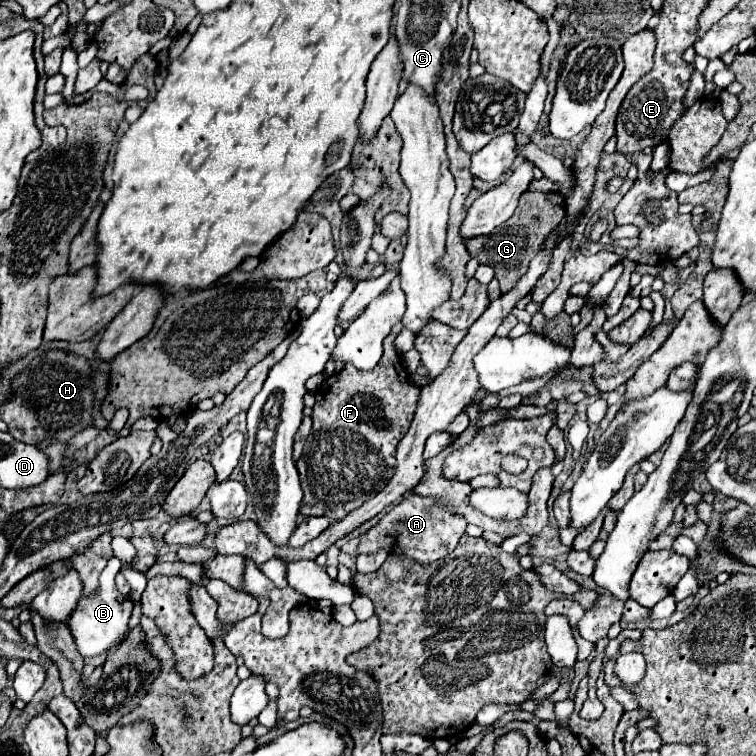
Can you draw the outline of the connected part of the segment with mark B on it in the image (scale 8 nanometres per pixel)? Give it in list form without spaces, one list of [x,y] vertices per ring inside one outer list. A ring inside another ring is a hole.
[[[109,557],[101,577],[99,577],[99,587],[95,593],[89,593],[87,597],[79,597],[75,609],[71,611],[69,615],[69,621],[67,621],[67,627],[75,639],[75,645],[79,649],[79,653],[83,657],[93,657],[93,655],[99,655],[103,651],[107,651],[115,641],[119,641],[125,631],[127,631],[127,623],[129,623],[129,617],[131,617],[131,609],[133,609],[133,603],[125,597],[119,595],[119,591],[115,589],[115,575],[119,573],[119,567],[121,567],[121,561],[117,557]]]

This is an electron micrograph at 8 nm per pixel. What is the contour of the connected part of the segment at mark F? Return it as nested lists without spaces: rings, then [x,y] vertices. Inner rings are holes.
[[[395,325],[387,341],[383,341],[383,357],[379,365],[371,371],[359,371],[353,365],[345,365],[339,373],[327,377],[321,387],[315,391],[317,403],[313,407],[313,431],[305,441],[303,455],[297,461],[301,487],[303,487],[303,501],[301,513],[303,515],[317,515],[329,517],[331,521],[345,519],[353,509],[361,507],[365,501],[373,499],[379,491],[383,491],[395,473],[395,454],[399,441],[409,431],[413,421],[415,405],[419,399],[419,387],[411,381],[403,381],[403,365],[401,357],[395,349],[395,337],[401,333],[403,325]]]

